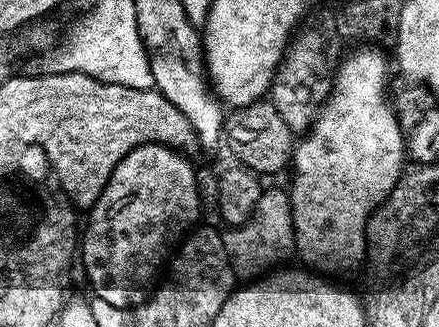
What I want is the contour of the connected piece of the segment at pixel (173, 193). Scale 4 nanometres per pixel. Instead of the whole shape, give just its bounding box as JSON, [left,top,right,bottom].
[80,146,200,310]

